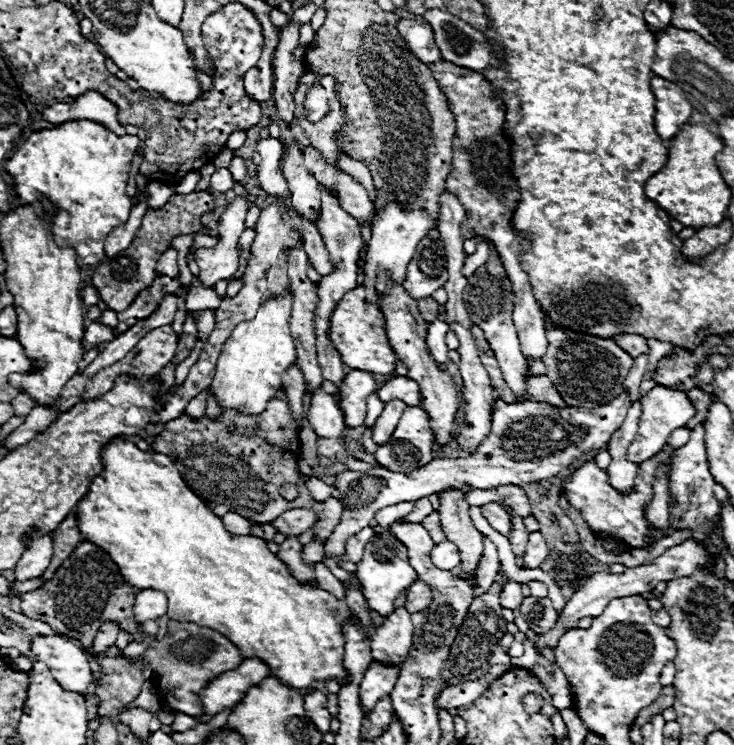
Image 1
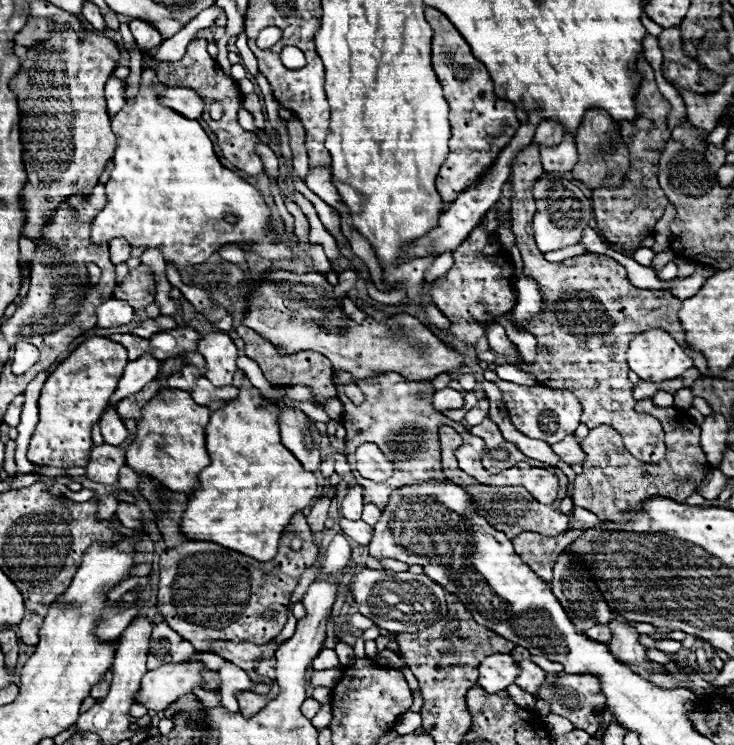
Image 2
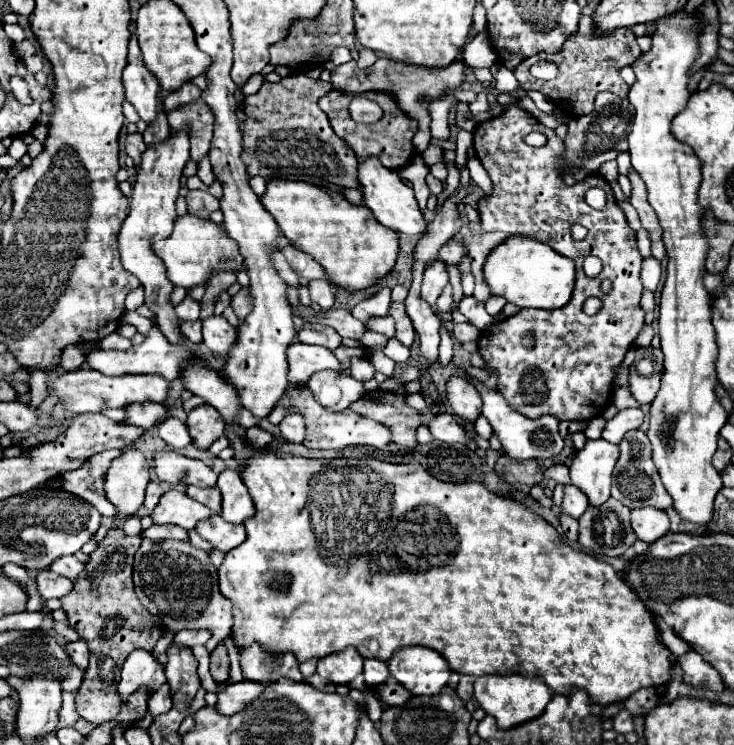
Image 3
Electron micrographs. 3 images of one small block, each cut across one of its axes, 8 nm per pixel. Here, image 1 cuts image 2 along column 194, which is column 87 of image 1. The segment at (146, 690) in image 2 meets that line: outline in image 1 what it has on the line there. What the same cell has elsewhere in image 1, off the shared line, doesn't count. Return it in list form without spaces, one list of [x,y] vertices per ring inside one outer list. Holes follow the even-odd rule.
[[[36,636],[32,640],[32,656],[46,662],[54,678],[68,692],[84,694],[94,680],[88,656],[74,640],[62,636]]]

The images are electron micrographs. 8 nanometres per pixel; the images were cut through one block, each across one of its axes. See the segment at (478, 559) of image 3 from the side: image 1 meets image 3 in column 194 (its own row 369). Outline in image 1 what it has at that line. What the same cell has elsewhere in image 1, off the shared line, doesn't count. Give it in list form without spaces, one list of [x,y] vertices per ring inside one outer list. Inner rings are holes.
[[[364,286],[344,294],[344,300],[334,308],[330,318],[330,342],[340,352],[342,362],[350,368],[366,370],[372,374],[392,374],[396,368],[396,354],[388,344],[384,314],[366,302]]]

